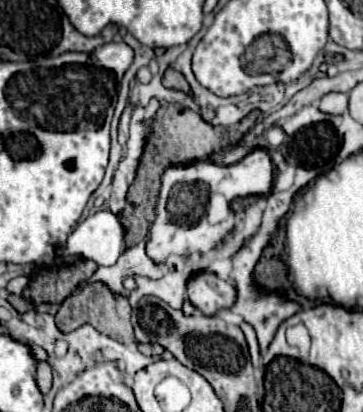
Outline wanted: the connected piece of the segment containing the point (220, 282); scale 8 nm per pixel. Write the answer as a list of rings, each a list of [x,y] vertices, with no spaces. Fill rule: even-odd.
[[[208,271],[190,275],[186,289],[188,299],[206,315],[212,315],[218,309],[232,307],[232,301],[236,301],[236,289],[228,281]]]

